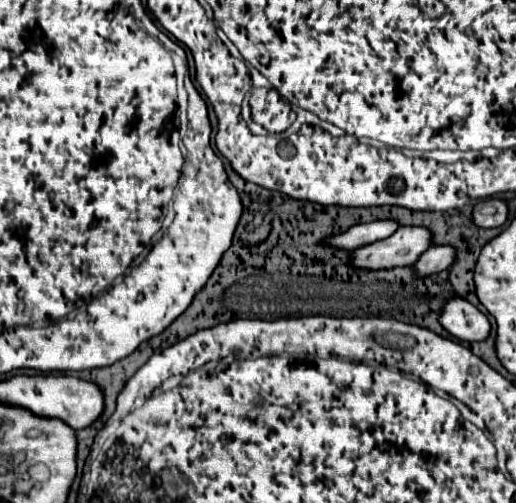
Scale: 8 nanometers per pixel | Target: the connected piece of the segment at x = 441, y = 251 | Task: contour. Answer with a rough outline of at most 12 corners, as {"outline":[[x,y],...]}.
{"outline":[[429,247],[413,263],[417,277],[449,269],[453,249]]}

